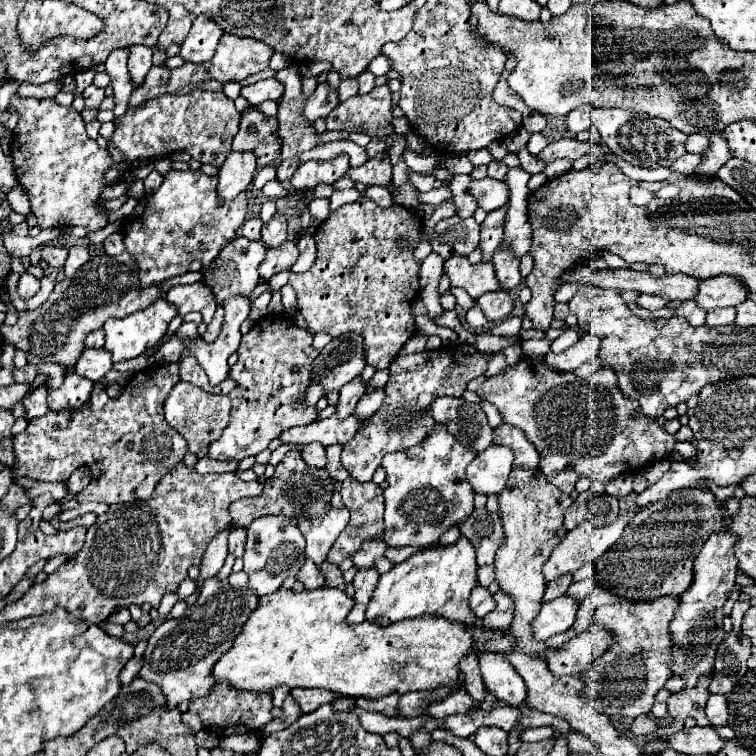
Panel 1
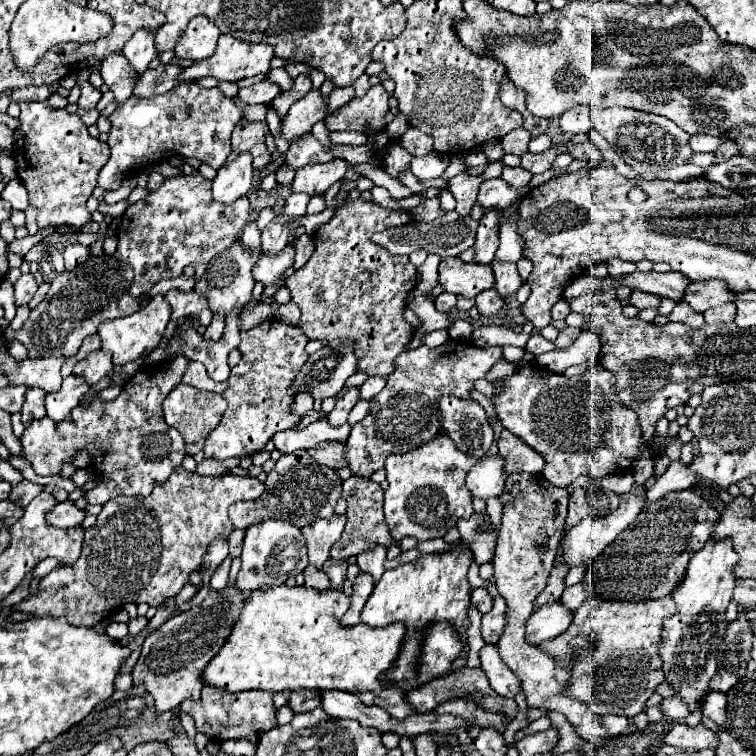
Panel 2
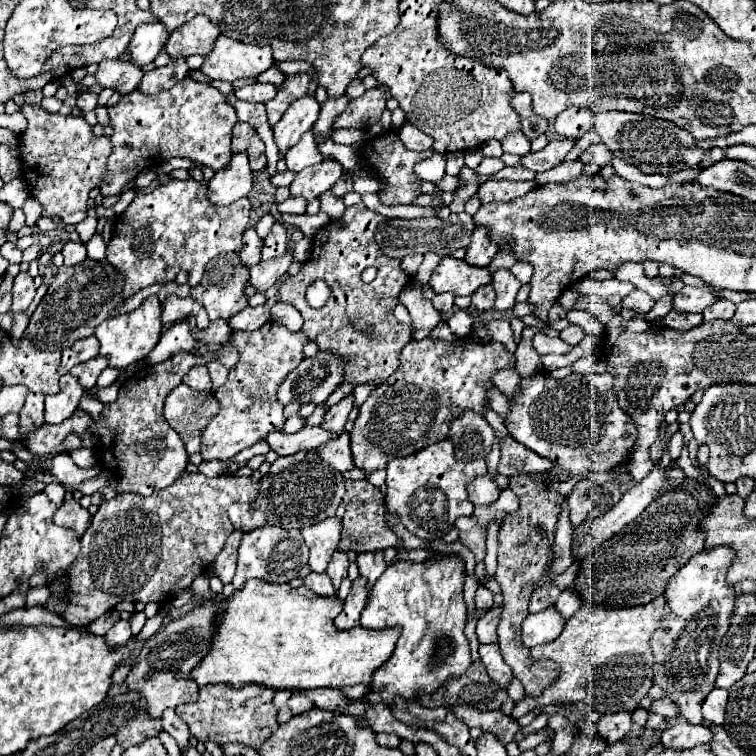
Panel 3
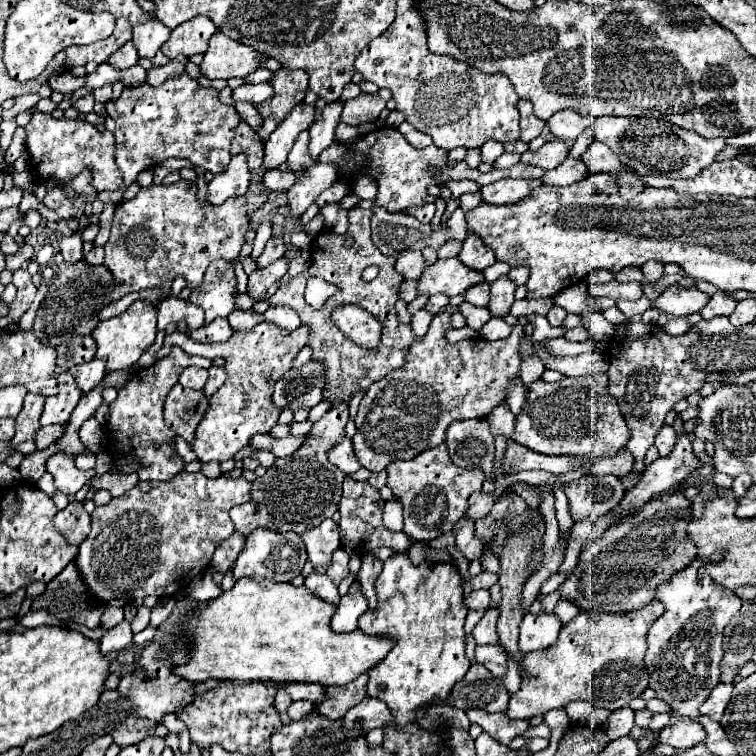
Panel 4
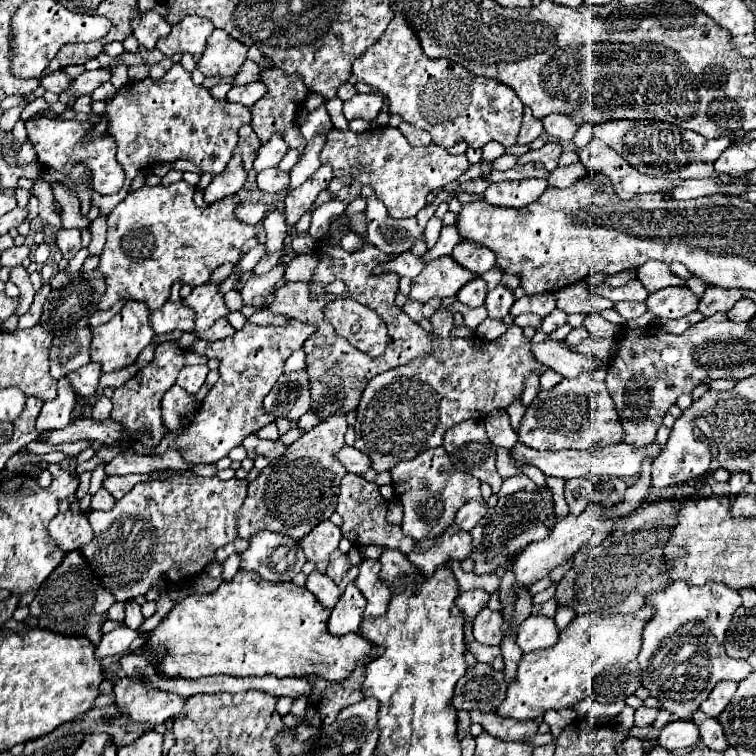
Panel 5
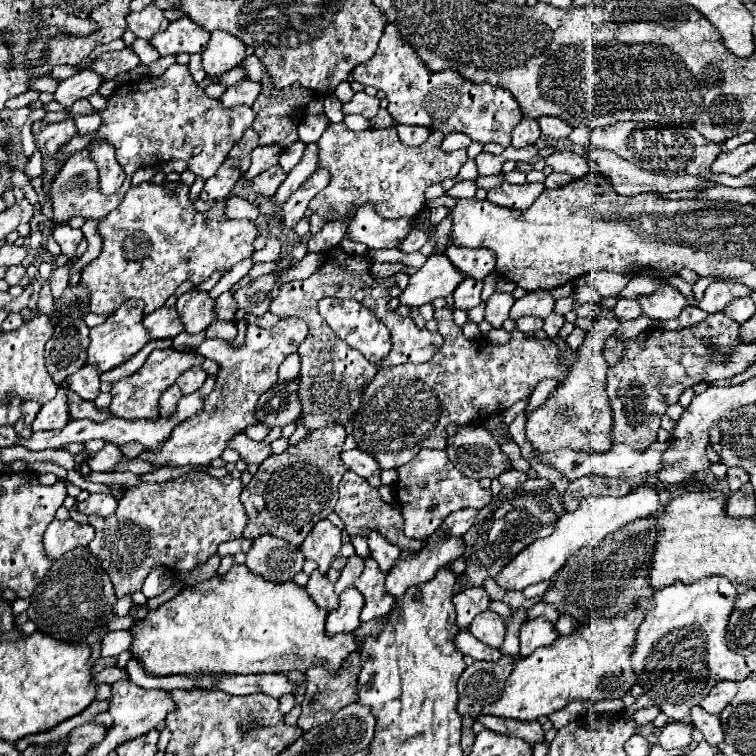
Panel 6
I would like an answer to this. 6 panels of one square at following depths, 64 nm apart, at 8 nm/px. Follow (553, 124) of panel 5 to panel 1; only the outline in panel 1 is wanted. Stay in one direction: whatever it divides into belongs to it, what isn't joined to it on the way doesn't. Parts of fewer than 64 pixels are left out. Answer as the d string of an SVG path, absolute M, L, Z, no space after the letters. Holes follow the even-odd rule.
M580 106L572 112L566 114L566 120L564 120L566 128L570 132L582 132L582 130L588 130L592 126L592 120L590 120L590 106Z

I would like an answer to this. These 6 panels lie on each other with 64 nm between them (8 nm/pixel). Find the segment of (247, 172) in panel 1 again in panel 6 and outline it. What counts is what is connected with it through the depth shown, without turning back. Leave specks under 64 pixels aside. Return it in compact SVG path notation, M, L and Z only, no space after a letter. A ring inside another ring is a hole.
M228 158L220 168L218 172L206 180L202 192L200 192L200 198L202 200L222 200L222 198L228 198L230 196L230 190L232 186L240 180L240 168L238 168L238 160L234 158Z

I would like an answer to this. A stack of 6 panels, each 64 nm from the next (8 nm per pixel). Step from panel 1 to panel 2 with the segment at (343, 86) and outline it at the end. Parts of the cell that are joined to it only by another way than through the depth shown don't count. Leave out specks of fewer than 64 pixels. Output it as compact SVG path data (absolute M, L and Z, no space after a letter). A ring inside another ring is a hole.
M352 86L332 90L332 94L328 96L328 108L326 108L326 116L328 116L328 114L332 114L334 110L342 108L344 104L348 104L352 98L354 98L354 88L352 88Z

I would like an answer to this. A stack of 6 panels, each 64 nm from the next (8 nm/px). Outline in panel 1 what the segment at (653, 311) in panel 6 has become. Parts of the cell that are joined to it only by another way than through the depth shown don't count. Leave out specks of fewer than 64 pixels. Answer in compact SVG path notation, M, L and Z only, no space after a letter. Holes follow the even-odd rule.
M714 276L712 280L702 280L696 292L696 302L702 310L716 306L738 306L746 300L748 290L730 276Z

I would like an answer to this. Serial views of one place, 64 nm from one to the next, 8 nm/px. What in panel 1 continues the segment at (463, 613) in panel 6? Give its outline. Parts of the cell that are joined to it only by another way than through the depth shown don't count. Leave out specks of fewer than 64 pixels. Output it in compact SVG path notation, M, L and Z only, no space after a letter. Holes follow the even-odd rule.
M476 586L470 596L470 608L478 618L484 618L490 610L494 610L494 598L484 586Z

